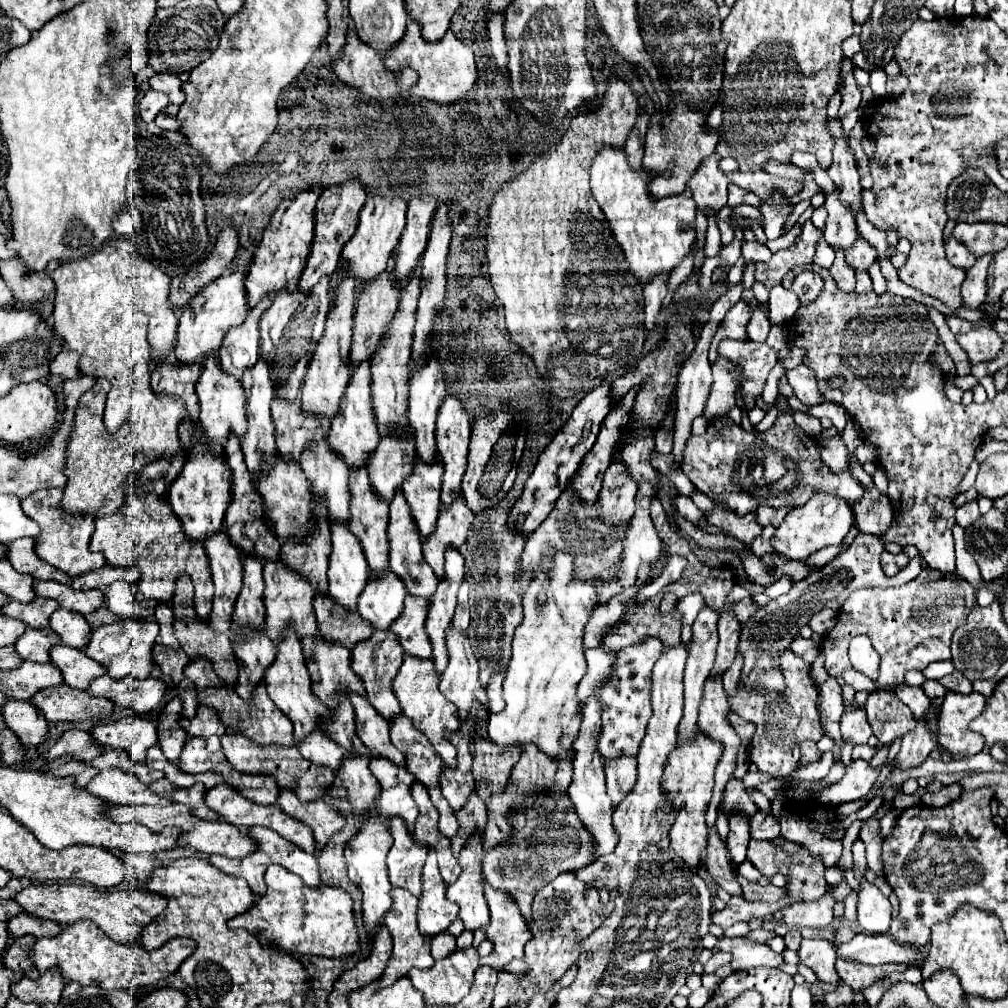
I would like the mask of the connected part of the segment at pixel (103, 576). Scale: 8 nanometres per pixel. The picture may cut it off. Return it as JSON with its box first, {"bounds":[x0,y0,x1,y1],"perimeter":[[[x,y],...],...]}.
{"bounds":[73,566,139,590],"perimeter":[[[101,566],[97,570],[85,572],[77,578],[73,578],[75,590],[89,590],[89,588],[105,588],[113,584],[115,580],[127,580],[127,582],[139,582],[139,568],[119,568],[119,566]]]}

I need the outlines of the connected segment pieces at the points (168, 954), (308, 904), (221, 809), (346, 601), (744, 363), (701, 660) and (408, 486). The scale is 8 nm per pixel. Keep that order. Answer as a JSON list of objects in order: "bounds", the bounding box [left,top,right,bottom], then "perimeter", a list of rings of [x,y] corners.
[{"bounds":[33,920,197,990],"perimeter":[[[91,920],[75,922],[63,928],[59,936],[39,938],[33,946],[33,964],[43,974],[57,966],[65,980],[75,980],[83,986],[97,984],[99,988],[131,990],[139,986],[151,986],[179,970],[179,966],[193,954],[197,944],[191,938],[171,938],[165,946],[149,952],[141,944],[119,944],[99,930]]]},{"bounds":[231,866,359,958],"perimeter":[[[269,866],[267,874],[267,894],[257,900],[257,904],[233,918],[231,928],[245,928],[251,934],[267,932],[267,944],[285,950],[289,954],[309,954],[323,958],[343,958],[359,952],[359,934],[353,920],[353,900],[341,888],[331,886],[305,886],[305,882],[287,872],[283,866]]]},{"bounds":[207,784,317,854],"perimeter":[[[217,784],[213,788],[209,788],[207,792],[207,806],[211,806],[215,812],[221,814],[221,818],[229,824],[235,824],[239,828],[251,828],[251,826],[265,826],[265,828],[271,828],[275,830],[277,834],[281,834],[285,840],[301,846],[307,854],[315,854],[317,852],[317,846],[315,846],[315,838],[313,838],[313,832],[309,830],[309,826],[305,826],[303,822],[299,822],[297,818],[289,818],[289,814],[285,814],[277,804],[273,806],[257,806],[253,802],[249,802],[233,784]]]},{"bounds":[327,520,369,610],"perimeter":[[[331,520],[329,528],[331,528],[331,540],[333,540],[333,548],[331,548],[331,556],[329,556],[329,570],[327,570],[329,598],[333,602],[345,606],[347,610],[357,610],[357,598],[361,596],[361,590],[365,588],[367,574],[369,574],[367,558],[363,554],[361,542],[353,536],[353,532],[349,530],[347,522]]]},{"bounds":[717,339,777,410],"perimeter":[[[725,339],[717,345],[718,356],[727,356],[729,360],[735,360],[743,368],[743,398],[745,406],[751,410],[755,408],[757,398],[763,394],[763,386],[767,380],[769,370],[777,362],[777,352],[769,348],[765,342],[735,342],[735,340]]]},{"bounds":[677,606,719,742],"perimeter":[[[703,606],[693,624],[693,640],[689,646],[689,660],[687,660],[687,668],[685,668],[685,714],[683,714],[683,720],[679,726],[677,742],[685,742],[685,738],[693,738],[693,734],[697,730],[697,710],[699,710],[699,702],[701,702],[701,694],[703,694],[703,684],[705,684],[707,676],[711,674],[713,662],[715,662],[717,620],[719,620],[719,614],[713,608]]]},{"bounds":[403,458,441,538],"perimeter":[[[415,458],[413,472],[403,482],[403,494],[407,498],[407,504],[411,508],[411,514],[415,518],[415,524],[421,532],[421,538],[427,538],[433,534],[433,526],[437,522],[437,510],[439,510],[439,494],[441,494],[441,460],[435,458],[435,462],[419,462]]]}]

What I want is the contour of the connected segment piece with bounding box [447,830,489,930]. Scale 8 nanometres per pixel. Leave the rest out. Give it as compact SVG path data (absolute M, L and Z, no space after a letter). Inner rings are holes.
M477 830L469 836L457 858L463 872L451 886L447 886L447 898L459 904L459 918L465 928L477 930L489 924L489 908L483 894L483 842Z

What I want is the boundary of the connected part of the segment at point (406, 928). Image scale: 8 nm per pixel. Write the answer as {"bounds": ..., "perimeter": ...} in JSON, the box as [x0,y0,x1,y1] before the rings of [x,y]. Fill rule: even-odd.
{"bounds":[383,888,435,983],"perimeter":[[[393,888],[391,898],[393,898],[393,904],[391,904],[389,912],[383,916],[383,924],[389,928],[389,932],[393,936],[393,949],[383,973],[387,974],[394,983],[397,979],[407,976],[407,972],[411,968],[431,968],[435,964],[435,960],[433,960],[431,950],[429,950],[431,938],[423,936],[417,928],[417,916],[415,914],[417,914],[417,902],[419,900],[403,888]]]}

